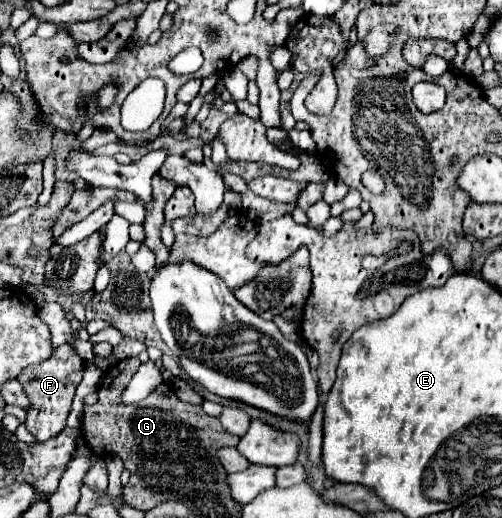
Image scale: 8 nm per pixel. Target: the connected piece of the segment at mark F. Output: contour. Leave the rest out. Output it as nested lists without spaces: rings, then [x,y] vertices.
[[[71,344],[59,346],[51,358],[47,358],[41,364],[27,366],[17,380],[21,382],[27,398],[31,400],[31,406],[27,408],[27,420],[25,426],[35,434],[39,442],[45,442],[47,438],[53,438],[65,428],[65,418],[71,410],[71,402],[75,396],[75,388],[81,382],[83,370],[87,362],[77,354],[77,350]]]

